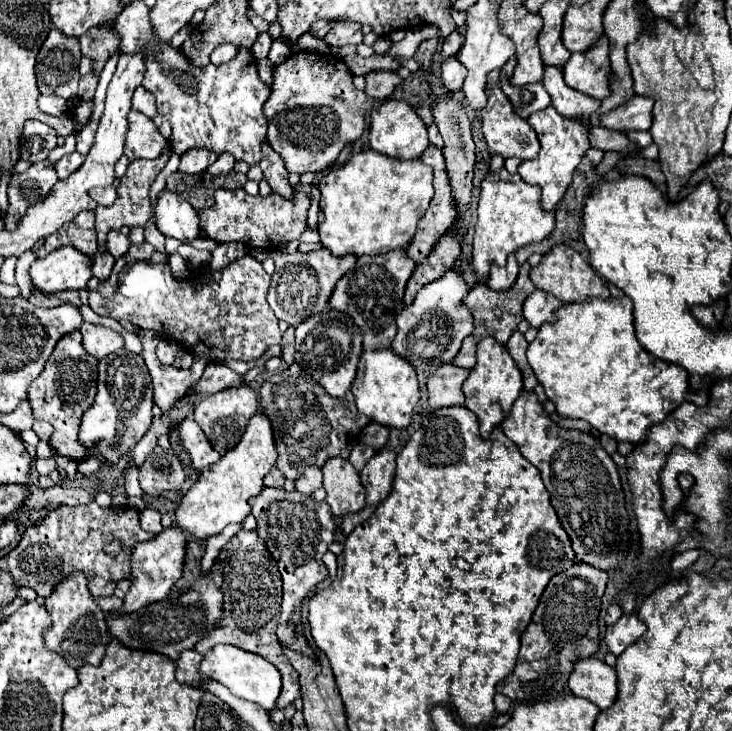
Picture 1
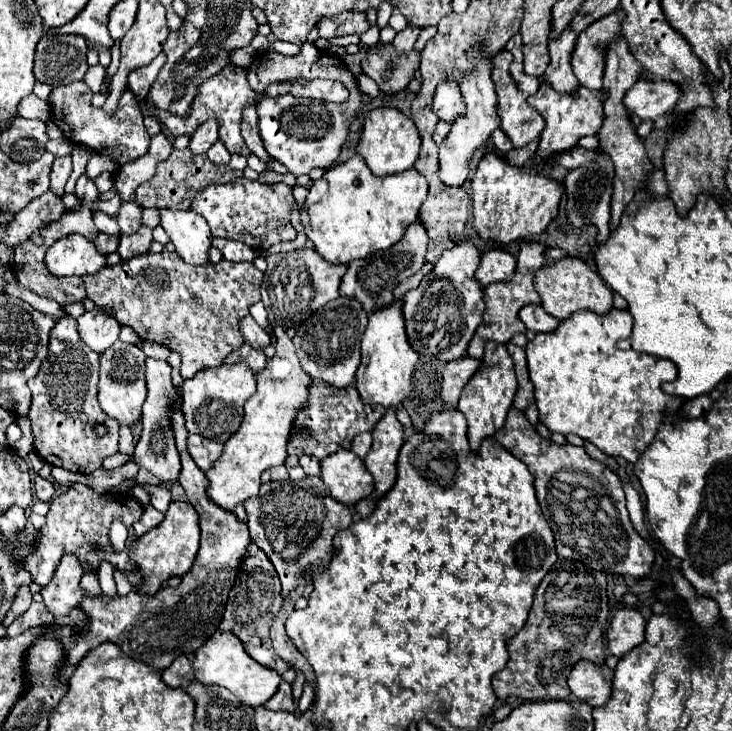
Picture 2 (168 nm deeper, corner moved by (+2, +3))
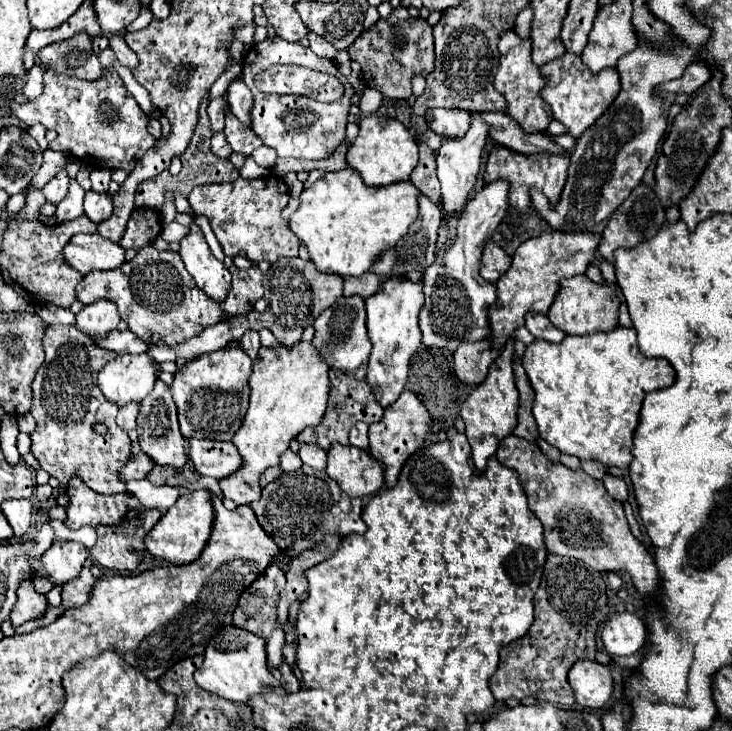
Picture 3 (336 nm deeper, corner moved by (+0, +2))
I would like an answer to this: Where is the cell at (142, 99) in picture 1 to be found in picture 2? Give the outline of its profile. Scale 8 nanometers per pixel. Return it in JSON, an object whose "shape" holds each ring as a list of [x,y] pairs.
{"shape":[[[159,53],[151,65],[143,67],[143,69],[135,69],[129,73],[129,89],[133,91],[133,95],[139,99],[139,101],[145,101],[147,99],[147,93],[159,73],[159,69],[165,65],[165,53]]]}

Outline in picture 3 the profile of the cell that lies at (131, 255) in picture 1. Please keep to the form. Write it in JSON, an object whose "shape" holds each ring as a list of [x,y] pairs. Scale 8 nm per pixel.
{"shape":[[[137,208],[129,222],[127,222],[127,230],[121,238],[121,246],[125,250],[129,248],[135,248],[135,250],[141,250],[143,246],[151,244],[159,232],[163,228],[163,220],[161,220],[161,212],[159,210],[141,210]]]}

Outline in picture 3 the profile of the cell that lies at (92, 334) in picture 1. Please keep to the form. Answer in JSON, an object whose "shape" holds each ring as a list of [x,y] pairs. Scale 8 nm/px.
{"shape":[[[97,300],[77,314],[75,326],[91,336],[107,336],[111,330],[117,328],[119,320],[121,318],[117,306],[111,300]]]}

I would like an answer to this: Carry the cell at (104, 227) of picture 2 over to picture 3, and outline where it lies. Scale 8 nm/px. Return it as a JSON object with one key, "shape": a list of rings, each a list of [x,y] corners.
{"shape":[[[89,190],[85,192],[85,200],[83,200],[83,208],[85,208],[85,214],[95,222],[103,222],[111,216],[113,212],[113,206],[111,206],[111,200],[107,194],[99,194],[95,190]]]}

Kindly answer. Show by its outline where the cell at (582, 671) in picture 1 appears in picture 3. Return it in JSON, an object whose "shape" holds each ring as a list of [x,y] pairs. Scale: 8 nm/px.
{"shape":[[[577,660],[567,680],[575,692],[577,704],[583,708],[599,710],[603,708],[613,694],[613,678],[609,666],[603,666],[595,660]]]}

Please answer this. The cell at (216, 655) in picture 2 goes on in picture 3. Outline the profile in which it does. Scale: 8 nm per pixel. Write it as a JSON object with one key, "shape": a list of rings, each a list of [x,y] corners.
{"shape":[[[225,626],[213,642],[205,648],[205,660],[203,666],[195,672],[195,682],[221,698],[227,698],[231,702],[247,702],[249,696],[259,694],[265,686],[277,686],[277,678],[267,668],[267,652],[265,652],[265,640],[245,632],[237,626]]]}

